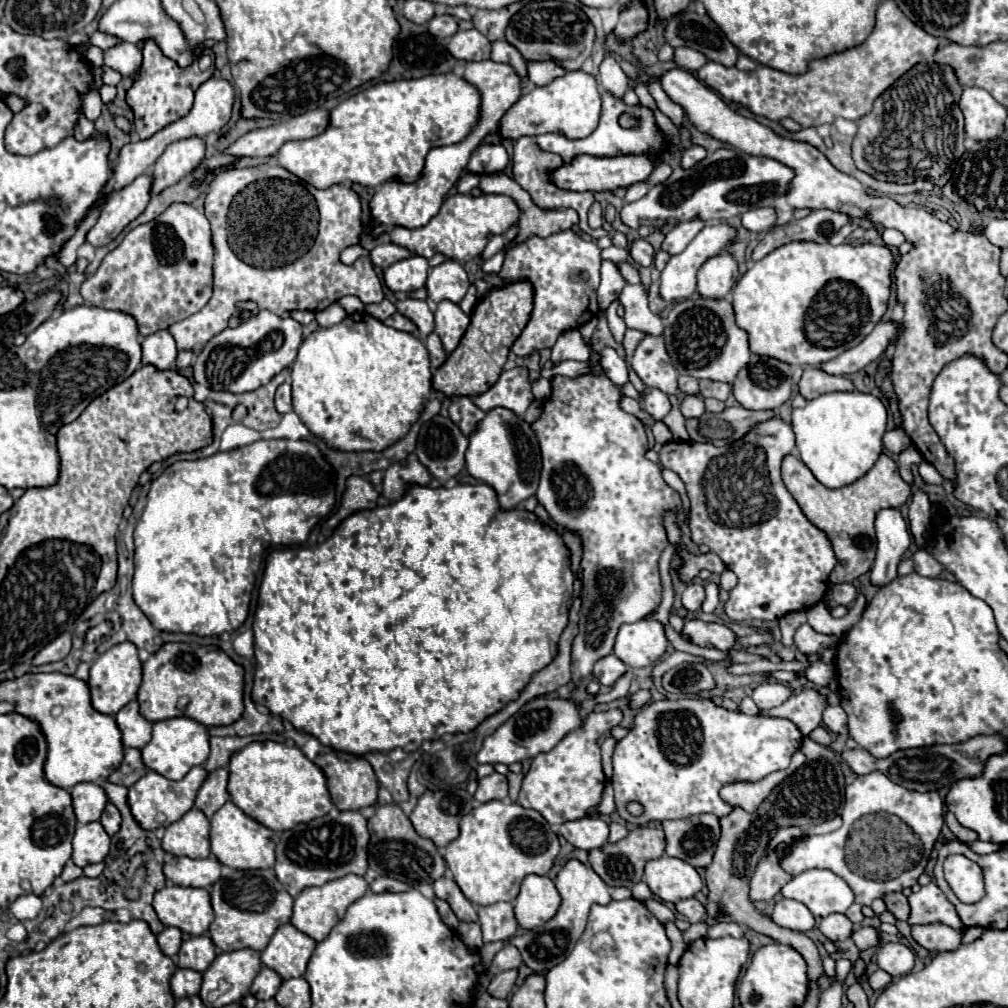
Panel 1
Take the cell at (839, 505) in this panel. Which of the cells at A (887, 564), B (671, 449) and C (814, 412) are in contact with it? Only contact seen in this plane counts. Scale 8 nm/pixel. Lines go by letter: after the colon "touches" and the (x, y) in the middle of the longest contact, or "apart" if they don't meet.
A: touches (874, 531)
B: touches (807, 517)
C: touches (826, 485)

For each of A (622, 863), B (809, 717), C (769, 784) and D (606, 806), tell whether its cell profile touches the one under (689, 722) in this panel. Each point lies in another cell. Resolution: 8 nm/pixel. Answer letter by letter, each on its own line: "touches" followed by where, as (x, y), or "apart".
A: touches (642, 825)
B: touches (787, 719)
C: touches (752, 781)
D: touches (614, 794)

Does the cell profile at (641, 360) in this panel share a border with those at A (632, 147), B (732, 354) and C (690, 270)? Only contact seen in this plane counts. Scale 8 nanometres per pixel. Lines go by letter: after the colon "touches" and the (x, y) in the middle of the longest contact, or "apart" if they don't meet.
A: apart
B: touches (669, 356)
C: apart

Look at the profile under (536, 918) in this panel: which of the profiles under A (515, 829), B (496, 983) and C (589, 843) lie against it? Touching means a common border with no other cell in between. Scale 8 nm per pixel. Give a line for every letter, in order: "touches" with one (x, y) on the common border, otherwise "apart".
A: touches (523, 879)
B: apart
C: apart

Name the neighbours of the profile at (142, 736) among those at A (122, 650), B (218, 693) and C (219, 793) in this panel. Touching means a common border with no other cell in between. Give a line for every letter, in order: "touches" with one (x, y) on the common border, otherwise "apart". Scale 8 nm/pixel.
A: touches (124, 705)
B: touches (141, 713)
C: apart

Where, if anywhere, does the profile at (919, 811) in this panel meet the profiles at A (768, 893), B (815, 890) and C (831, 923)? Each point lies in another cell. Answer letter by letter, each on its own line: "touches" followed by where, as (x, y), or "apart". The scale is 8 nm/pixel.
A: touches (783, 868)
B: touches (837, 875)
C: touches (849, 919)

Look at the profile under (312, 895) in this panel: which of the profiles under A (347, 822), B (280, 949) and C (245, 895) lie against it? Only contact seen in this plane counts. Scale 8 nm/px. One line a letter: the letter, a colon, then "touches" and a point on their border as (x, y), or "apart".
A: touches (330, 881)
B: touches (303, 932)
C: touches (292, 910)

